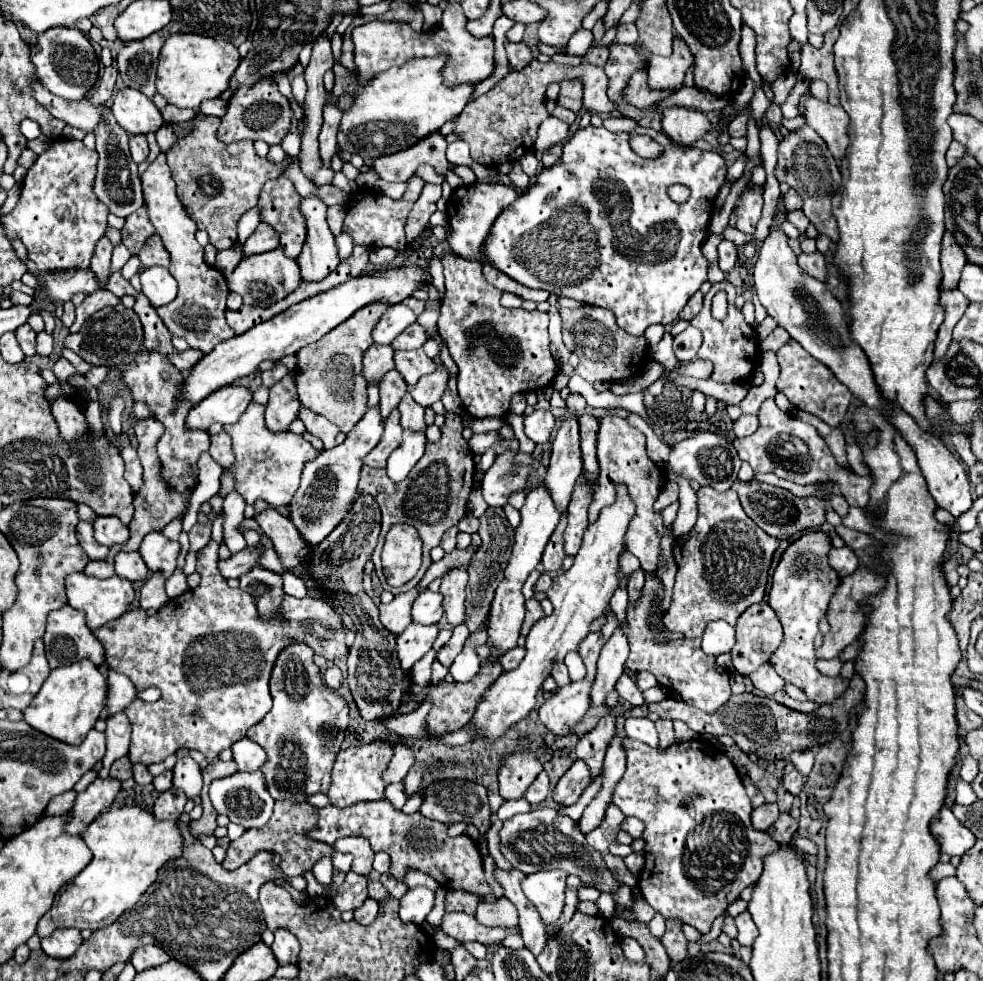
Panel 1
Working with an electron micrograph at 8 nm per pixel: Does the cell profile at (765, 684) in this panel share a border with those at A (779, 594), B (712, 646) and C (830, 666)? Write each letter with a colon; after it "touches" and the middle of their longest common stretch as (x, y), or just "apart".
A: touches (777, 672)
B: apart
C: apart

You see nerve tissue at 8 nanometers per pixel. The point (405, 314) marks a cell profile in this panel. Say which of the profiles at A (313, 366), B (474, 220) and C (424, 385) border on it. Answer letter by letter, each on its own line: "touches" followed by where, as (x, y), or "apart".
A: touches (376, 322)
B: apart
C: apart

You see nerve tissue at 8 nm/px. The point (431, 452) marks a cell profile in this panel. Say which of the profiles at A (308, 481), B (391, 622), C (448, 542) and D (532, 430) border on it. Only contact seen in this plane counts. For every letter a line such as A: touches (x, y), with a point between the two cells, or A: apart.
A: touches (359, 479)
B: touches (405, 591)
C: touches (445, 533)
D: apart

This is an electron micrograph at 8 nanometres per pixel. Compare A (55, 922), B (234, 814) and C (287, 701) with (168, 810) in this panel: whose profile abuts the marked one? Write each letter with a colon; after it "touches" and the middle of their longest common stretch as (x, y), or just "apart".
A: touches (160, 819)
B: apart
C: apart

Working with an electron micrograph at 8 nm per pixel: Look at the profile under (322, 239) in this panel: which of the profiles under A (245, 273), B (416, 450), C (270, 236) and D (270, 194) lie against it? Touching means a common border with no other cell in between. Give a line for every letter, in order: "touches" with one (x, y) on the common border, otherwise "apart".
A: touches (298, 270)
B: apart
C: apart
D: touches (305, 226)

